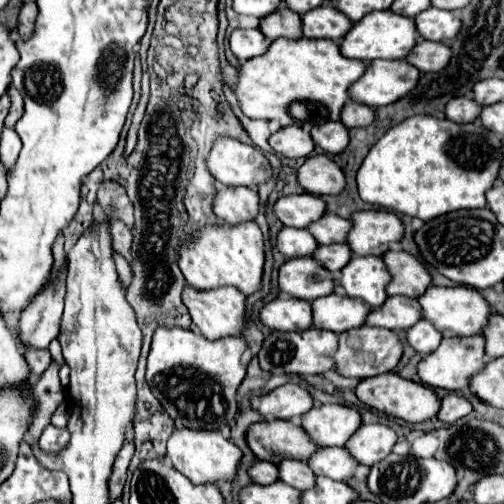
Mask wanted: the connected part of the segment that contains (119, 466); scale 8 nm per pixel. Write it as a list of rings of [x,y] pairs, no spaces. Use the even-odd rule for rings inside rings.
[[[126,441],[124,447],[120,449],[118,457],[116,457],[114,471],[112,471],[112,477],[110,477],[110,497],[112,497],[112,501],[122,495],[127,479],[128,463],[130,463],[132,455],[134,455],[134,445],[132,445],[132,441]]]

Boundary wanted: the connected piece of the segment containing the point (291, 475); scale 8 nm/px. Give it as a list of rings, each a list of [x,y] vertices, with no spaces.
[[[288,459],[288,461],[280,461],[278,479],[290,487],[296,487],[298,491],[306,491],[306,489],[314,487],[316,475],[312,473],[312,469],[304,461]]]

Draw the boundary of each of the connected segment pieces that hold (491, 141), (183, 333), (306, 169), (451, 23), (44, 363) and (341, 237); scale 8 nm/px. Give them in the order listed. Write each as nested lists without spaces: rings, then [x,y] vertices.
[[[414,115],[380,137],[364,157],[356,181],[364,203],[430,221],[438,215],[486,205],[486,189],[498,177],[502,137],[480,123],[458,125],[448,119]]]
[[[158,327],[152,337],[146,381],[160,403],[164,395],[178,409],[184,427],[220,429],[220,425],[230,423],[238,411],[236,391],[246,375],[246,367],[240,361],[244,351],[246,343],[238,335],[208,341],[192,329]]]
[[[328,155],[308,157],[298,173],[298,185],[312,195],[338,195],[344,189],[344,173]]]
[[[430,7],[414,17],[416,29],[420,37],[428,41],[442,41],[452,39],[460,31],[460,17],[452,11],[440,11],[436,7]]]
[[[42,349],[42,351],[26,351],[24,357],[26,357],[28,367],[30,367],[30,373],[32,373],[34,377],[40,377],[40,375],[48,369],[48,365],[50,365],[50,361],[52,361],[48,349]]]
[[[324,213],[318,221],[308,225],[306,229],[312,233],[312,237],[318,241],[318,245],[328,245],[328,243],[344,243],[346,233],[350,231],[350,221],[342,219],[334,213]]]

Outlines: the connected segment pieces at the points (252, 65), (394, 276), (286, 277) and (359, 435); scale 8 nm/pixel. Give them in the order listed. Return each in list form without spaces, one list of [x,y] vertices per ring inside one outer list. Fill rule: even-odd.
[[[276,39],[264,55],[252,57],[238,67],[234,95],[242,113],[250,119],[276,119],[280,125],[298,127],[306,123],[316,125],[326,121],[340,121],[340,109],[348,101],[348,87],[360,75],[364,75],[364,63],[342,57],[338,45],[330,39]],[[296,101],[308,107],[306,119],[290,117],[288,107]]]
[[[398,249],[398,251],[386,251],[382,255],[384,265],[390,273],[390,283],[386,293],[388,295],[404,295],[404,297],[420,297],[428,285],[430,285],[430,273],[426,267],[412,257],[410,253]]]
[[[312,257],[288,259],[278,271],[278,285],[290,297],[314,301],[334,291],[334,277]]]
[[[360,425],[358,431],[346,441],[348,453],[366,467],[382,461],[394,447],[396,433],[386,425]]]

